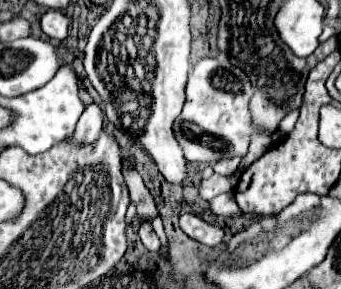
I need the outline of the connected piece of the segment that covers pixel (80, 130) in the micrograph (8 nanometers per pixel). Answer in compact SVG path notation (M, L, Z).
M97 103L85 107L83 115L77 121L73 141L75 143L93 143L103 129L103 109Z

